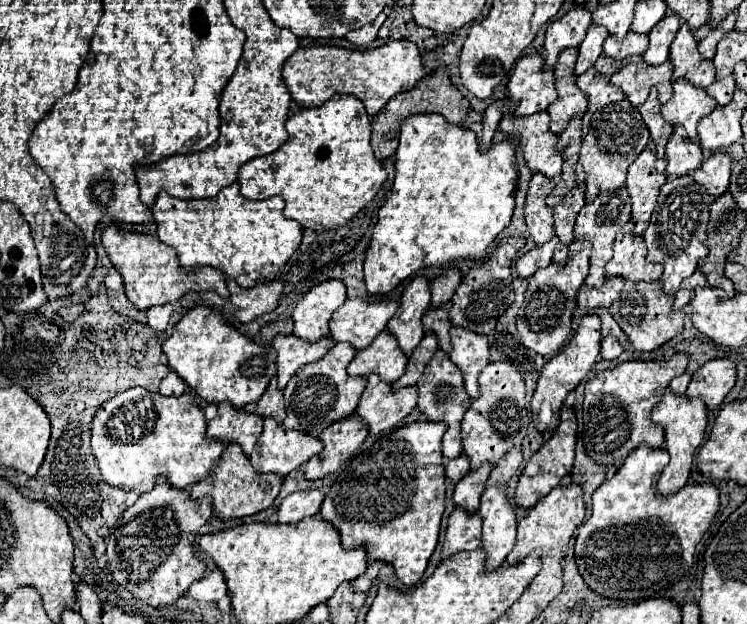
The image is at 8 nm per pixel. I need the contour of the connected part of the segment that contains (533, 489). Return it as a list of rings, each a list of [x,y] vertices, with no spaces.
[[[563,406],[561,408],[561,422],[555,428],[553,436],[531,456],[531,460],[527,462],[523,474],[519,476],[519,484],[517,484],[517,492],[515,492],[515,500],[519,506],[523,508],[533,508],[539,498],[543,498],[547,492],[551,492],[551,488],[555,488],[555,484],[561,484],[563,478],[571,472],[573,468],[573,458],[575,458],[575,442],[577,442],[577,420],[575,420],[575,410]]]

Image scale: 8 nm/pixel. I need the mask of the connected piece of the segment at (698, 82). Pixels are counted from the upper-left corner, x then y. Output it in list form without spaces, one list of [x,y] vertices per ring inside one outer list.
[[[683,24],[671,44],[669,60],[675,66],[673,80],[687,78],[695,86],[707,88],[715,80],[715,66],[711,60],[703,60],[697,50],[697,40],[693,38],[687,24]]]

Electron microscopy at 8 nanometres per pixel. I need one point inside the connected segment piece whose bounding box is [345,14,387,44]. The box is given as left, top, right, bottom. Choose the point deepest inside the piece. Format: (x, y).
(368, 33)

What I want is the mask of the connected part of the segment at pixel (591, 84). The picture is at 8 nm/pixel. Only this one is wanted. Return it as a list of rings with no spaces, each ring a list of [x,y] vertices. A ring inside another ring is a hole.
[[[589,68],[587,72],[583,72],[577,78],[577,82],[579,82],[579,88],[589,98],[589,108],[587,108],[585,114],[593,114],[593,112],[597,112],[599,108],[603,108],[607,104],[619,102],[619,100],[625,98],[621,88],[615,88],[611,84],[611,80],[607,76],[603,76],[603,74],[599,74],[595,68]]]

